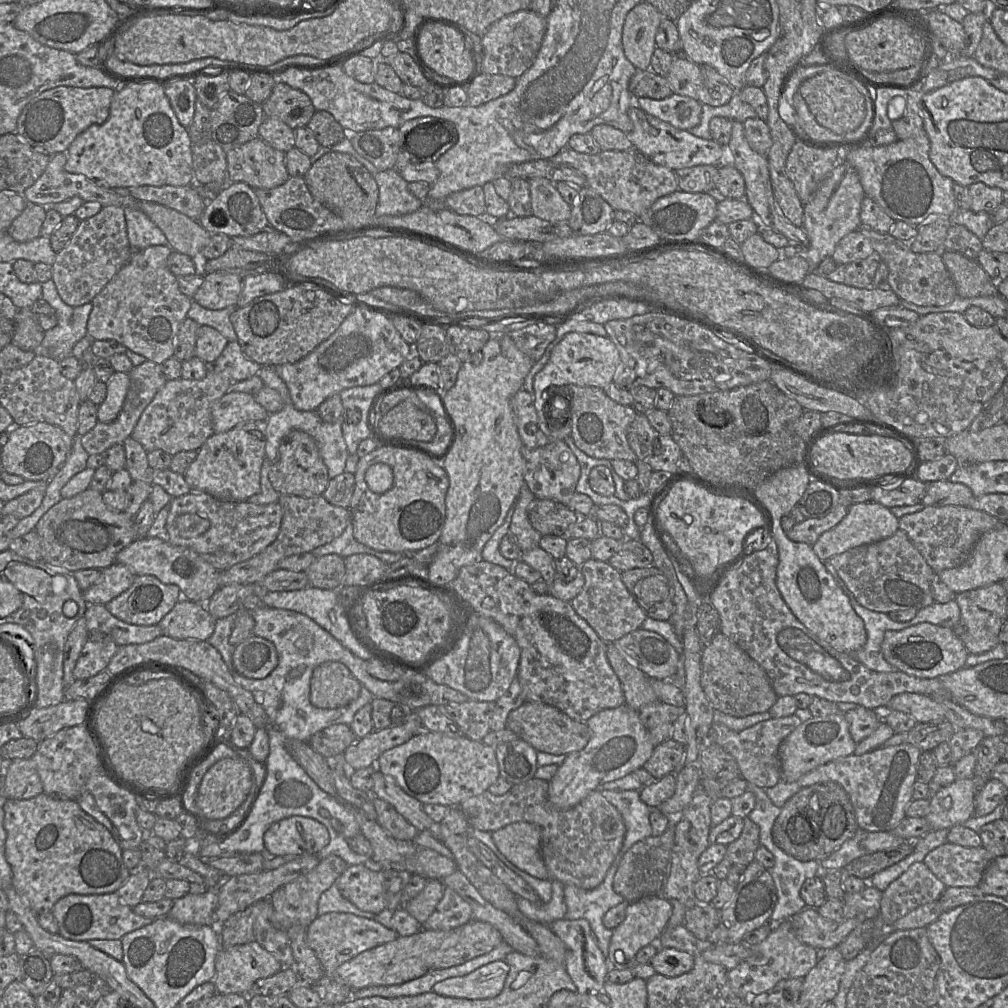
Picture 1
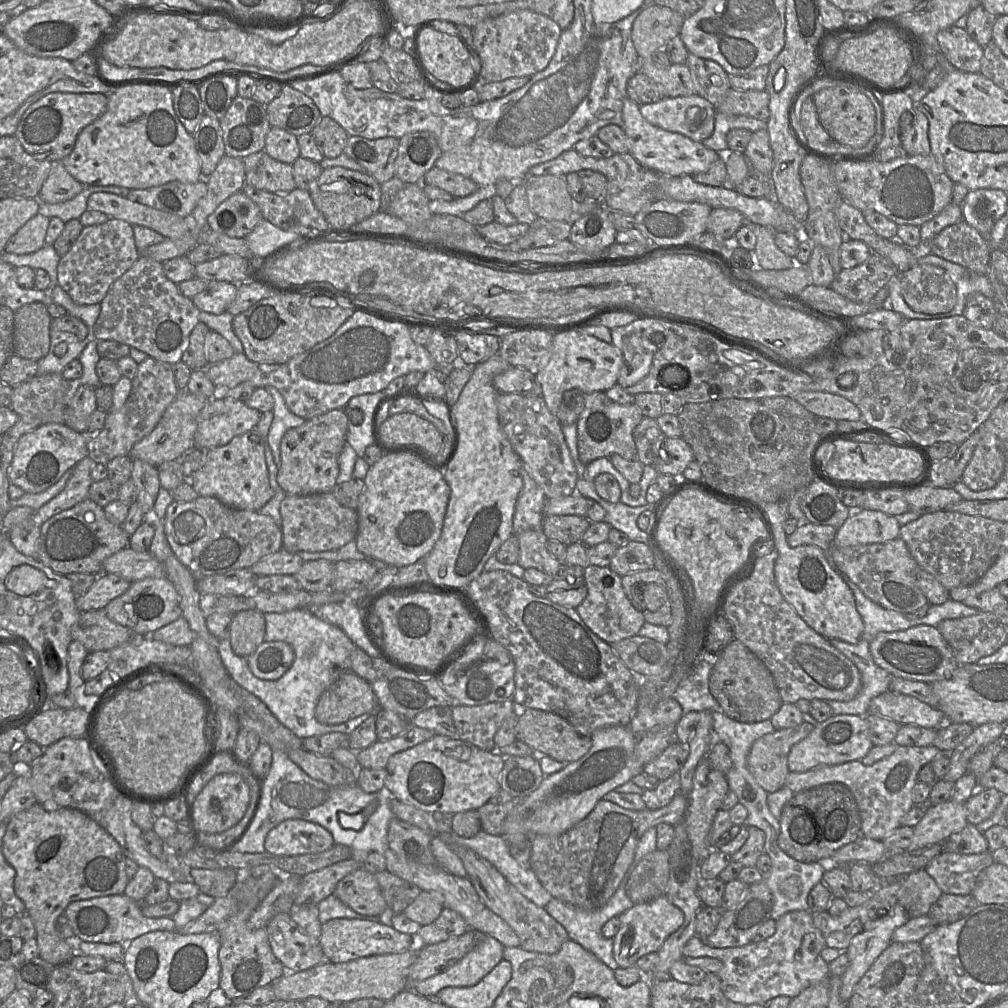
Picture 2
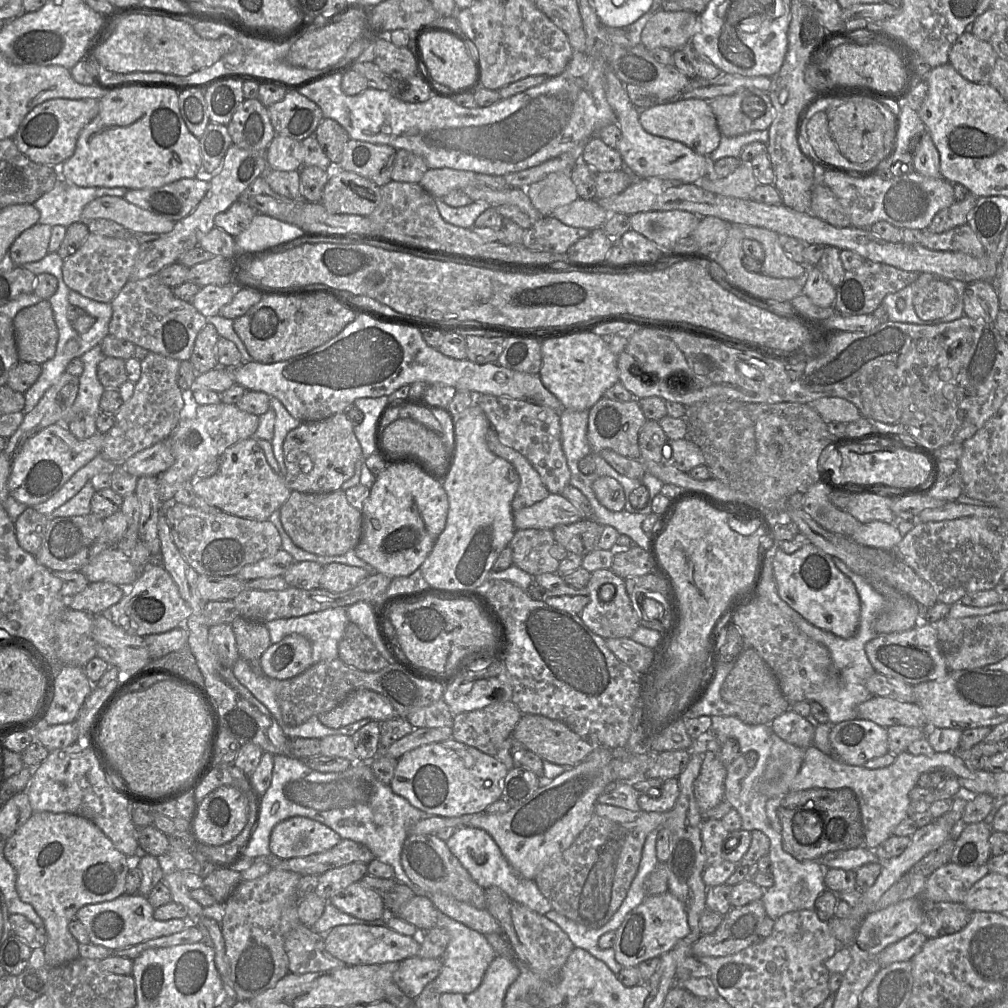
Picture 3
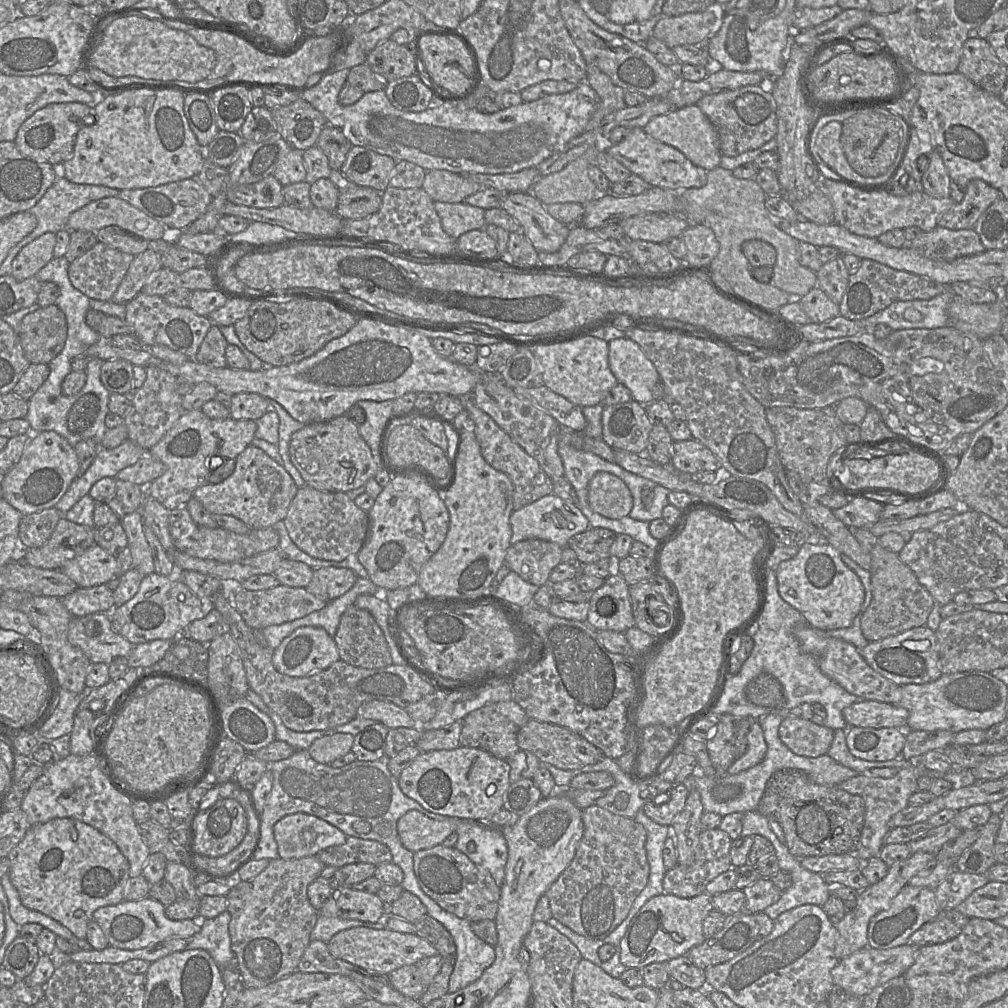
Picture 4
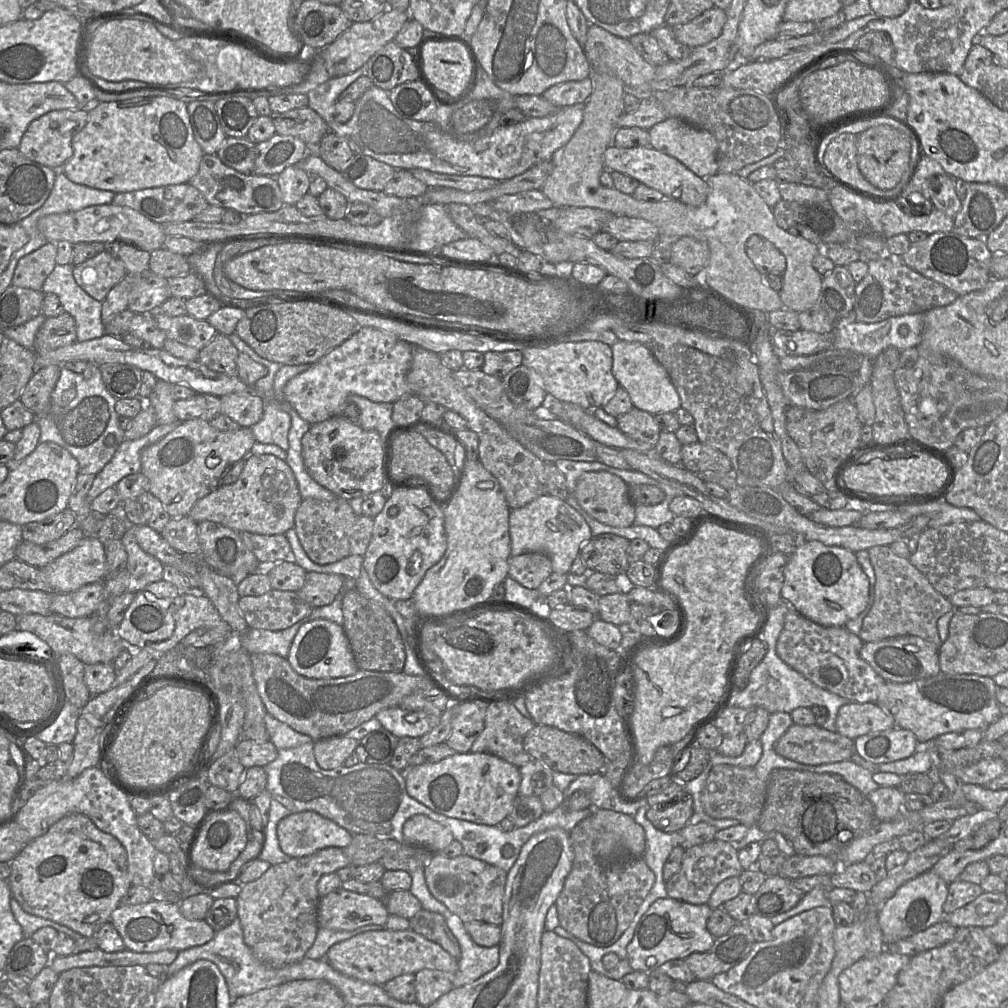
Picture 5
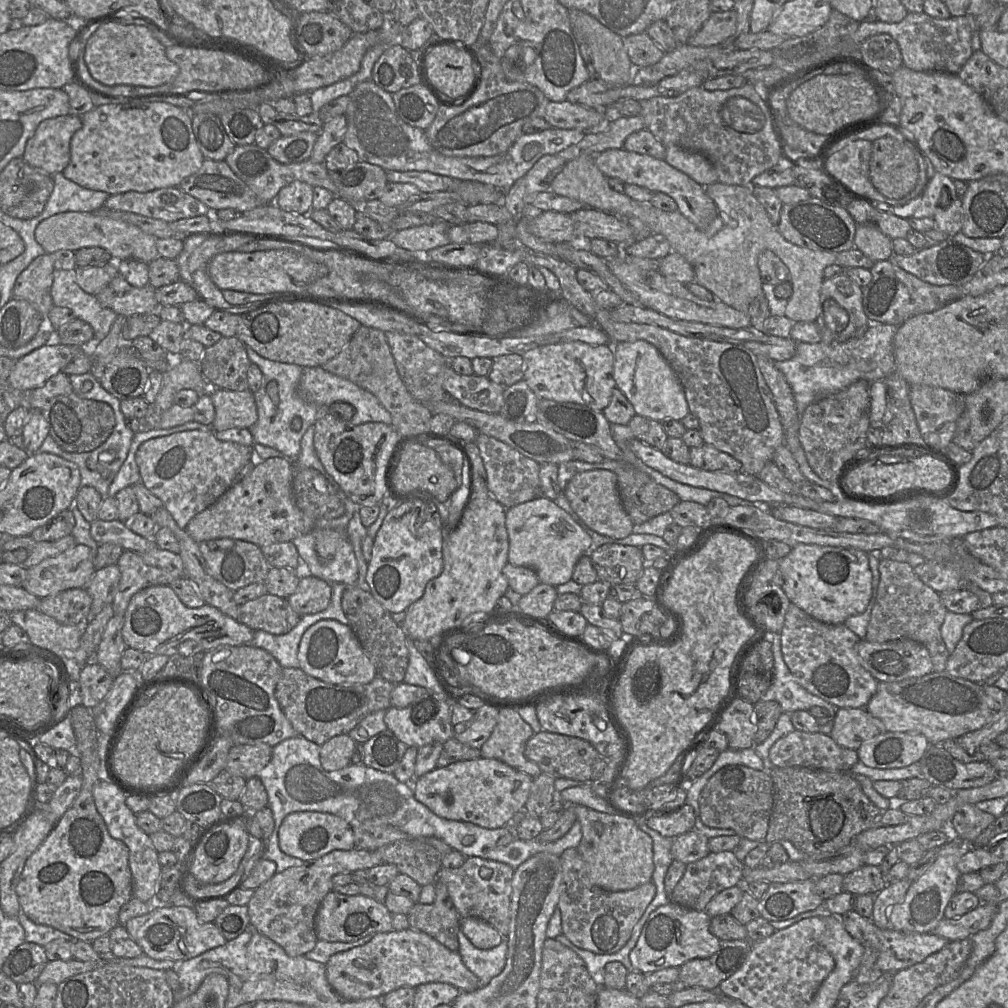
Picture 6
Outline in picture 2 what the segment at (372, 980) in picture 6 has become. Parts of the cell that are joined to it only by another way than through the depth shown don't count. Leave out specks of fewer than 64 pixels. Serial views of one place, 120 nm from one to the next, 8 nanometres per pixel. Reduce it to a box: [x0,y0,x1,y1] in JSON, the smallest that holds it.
[319,918,416,963]

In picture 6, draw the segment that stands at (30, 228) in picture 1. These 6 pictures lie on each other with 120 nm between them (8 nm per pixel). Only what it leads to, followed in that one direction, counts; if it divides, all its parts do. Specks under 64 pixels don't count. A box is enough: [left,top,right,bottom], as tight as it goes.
[13,253,54,318]

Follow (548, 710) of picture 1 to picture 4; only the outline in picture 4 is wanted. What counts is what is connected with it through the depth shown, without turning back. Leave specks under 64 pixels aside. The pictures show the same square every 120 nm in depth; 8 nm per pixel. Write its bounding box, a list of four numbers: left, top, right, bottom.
[517,719,604,770]

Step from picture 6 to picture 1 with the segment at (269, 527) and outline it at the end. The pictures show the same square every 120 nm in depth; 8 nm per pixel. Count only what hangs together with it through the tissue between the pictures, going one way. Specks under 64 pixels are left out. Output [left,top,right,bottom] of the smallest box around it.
[182,422,265,501]

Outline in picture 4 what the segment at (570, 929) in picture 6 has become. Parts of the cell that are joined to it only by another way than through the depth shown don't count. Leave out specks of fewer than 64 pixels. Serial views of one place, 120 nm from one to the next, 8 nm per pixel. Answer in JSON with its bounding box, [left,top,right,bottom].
[548,805,650,939]

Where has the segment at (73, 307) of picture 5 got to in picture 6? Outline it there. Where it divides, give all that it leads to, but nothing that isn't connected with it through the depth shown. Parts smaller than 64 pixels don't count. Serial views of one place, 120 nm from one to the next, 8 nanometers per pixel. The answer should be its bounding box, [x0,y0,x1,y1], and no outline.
[50,269,118,345]

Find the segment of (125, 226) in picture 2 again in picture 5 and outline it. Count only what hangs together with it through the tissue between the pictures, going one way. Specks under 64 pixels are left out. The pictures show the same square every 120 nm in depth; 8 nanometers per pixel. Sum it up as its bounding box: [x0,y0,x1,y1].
[73,250,126,302]

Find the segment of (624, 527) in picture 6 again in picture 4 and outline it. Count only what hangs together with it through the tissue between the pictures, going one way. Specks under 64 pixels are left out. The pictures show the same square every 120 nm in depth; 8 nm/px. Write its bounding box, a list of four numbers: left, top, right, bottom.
[588,472,633,520]

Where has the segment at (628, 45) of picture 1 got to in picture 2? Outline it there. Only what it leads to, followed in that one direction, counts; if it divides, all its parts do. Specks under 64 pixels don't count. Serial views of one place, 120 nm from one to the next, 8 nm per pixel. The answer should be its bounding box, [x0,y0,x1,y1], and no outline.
[631,4,685,57]

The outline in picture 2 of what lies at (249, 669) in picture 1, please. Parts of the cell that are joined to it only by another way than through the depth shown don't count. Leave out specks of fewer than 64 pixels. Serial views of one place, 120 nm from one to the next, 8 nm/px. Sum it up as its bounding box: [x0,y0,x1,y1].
[246,641,295,680]

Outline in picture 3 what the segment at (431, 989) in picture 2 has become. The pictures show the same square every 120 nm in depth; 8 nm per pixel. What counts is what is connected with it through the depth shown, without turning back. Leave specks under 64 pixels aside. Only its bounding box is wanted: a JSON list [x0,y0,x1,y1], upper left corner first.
[435,910,497,993]

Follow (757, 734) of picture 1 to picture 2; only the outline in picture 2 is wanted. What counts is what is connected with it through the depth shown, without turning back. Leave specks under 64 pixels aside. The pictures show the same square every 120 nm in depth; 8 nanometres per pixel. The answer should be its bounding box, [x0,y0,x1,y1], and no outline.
[747,721,813,793]

